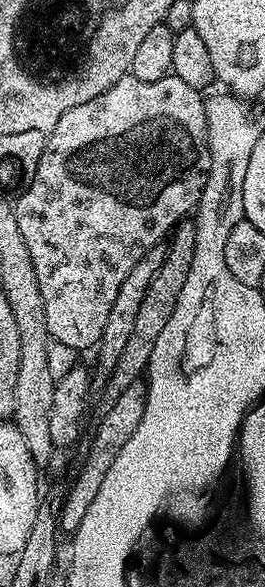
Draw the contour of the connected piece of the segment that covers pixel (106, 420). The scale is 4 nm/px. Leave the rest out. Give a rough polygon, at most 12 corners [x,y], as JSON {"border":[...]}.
{"border":[[129,386],[96,425],[58,525],[84,521],[116,454],[140,425],[145,390]]}

